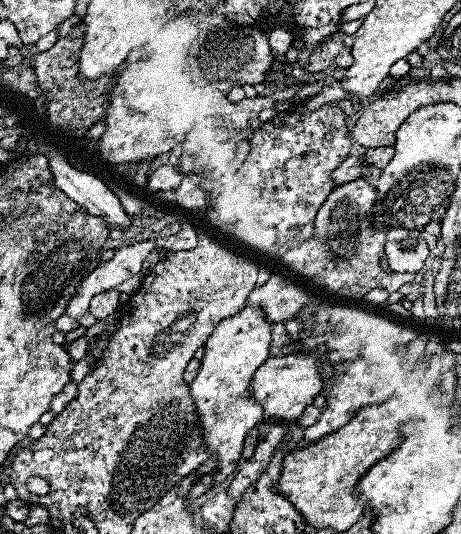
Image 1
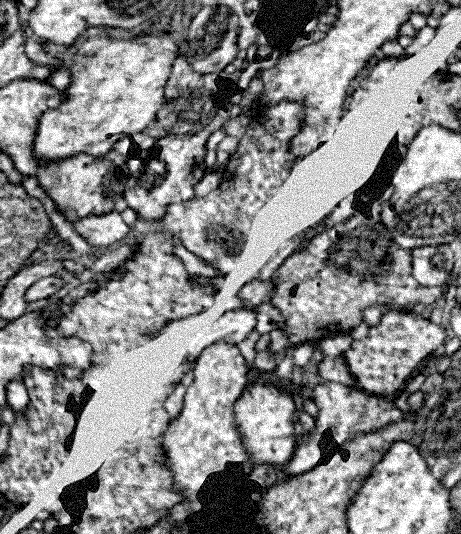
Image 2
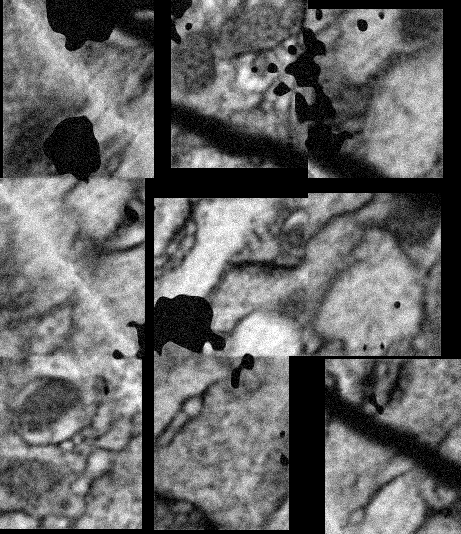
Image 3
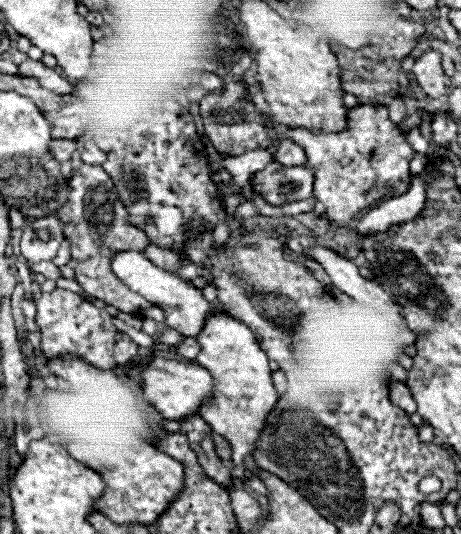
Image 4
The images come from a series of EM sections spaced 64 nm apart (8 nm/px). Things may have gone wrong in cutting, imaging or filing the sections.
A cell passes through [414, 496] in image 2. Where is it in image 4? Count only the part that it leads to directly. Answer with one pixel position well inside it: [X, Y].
[52, 493]

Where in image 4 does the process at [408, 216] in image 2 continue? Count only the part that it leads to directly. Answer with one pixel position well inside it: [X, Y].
[5, 129]

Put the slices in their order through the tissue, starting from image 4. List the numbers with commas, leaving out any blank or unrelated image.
4, 1, 3, 2

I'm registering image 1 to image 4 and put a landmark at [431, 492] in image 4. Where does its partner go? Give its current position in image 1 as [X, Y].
[36, 492]

